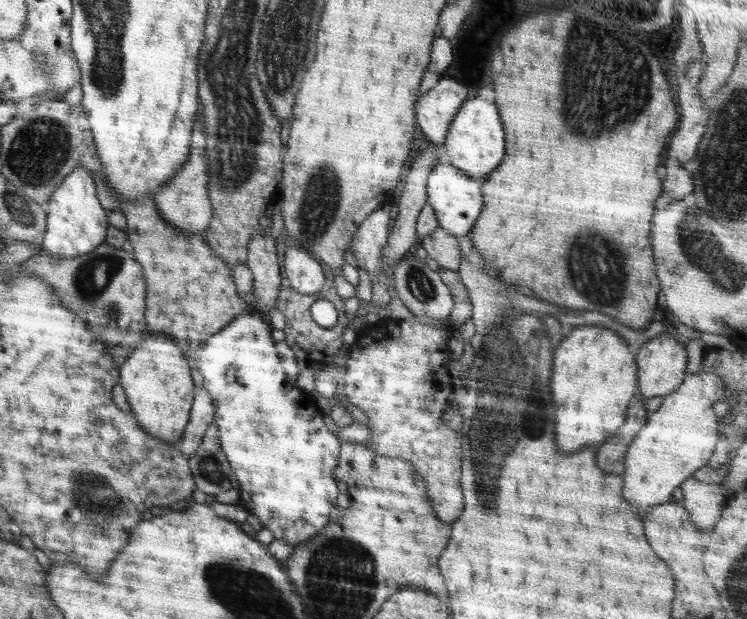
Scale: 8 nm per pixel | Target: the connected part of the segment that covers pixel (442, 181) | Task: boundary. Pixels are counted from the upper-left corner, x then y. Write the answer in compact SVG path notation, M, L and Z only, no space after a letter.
M436 164L427 178L427 204L434 210L440 228L455 237L462 237L472 230L484 208L480 182L472 176L466 176L455 166Z

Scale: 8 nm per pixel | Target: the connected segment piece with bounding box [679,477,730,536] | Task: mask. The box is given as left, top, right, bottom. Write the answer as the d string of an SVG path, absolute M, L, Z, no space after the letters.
M693 477L679 487L684 497L680 504L688 511L695 526L708 535L727 504L730 492L722 484L705 483Z

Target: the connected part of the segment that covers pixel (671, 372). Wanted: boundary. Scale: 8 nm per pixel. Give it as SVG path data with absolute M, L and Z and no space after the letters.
M670 333L659 334L658 338L650 339L646 343L640 346L639 353L635 356L635 361L637 362L638 371L638 383L637 390L640 392L641 399L638 402L645 404L648 399L654 398L654 396L664 397L674 392L675 388L678 388L686 373L686 363L688 362L688 355L686 354L686 349L684 343L679 343L675 340L674 336Z

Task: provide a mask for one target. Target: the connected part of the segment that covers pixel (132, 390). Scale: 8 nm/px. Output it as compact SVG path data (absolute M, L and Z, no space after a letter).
M158 331L148 333L148 340L138 343L137 347L127 356L127 359L119 365L119 383L126 393L131 413L134 412L134 418L138 422L138 426L150 438L160 439L170 444L178 444L184 436L193 405L193 390L195 388L190 373L191 366L185 354L176 346L172 335L160 334Z

